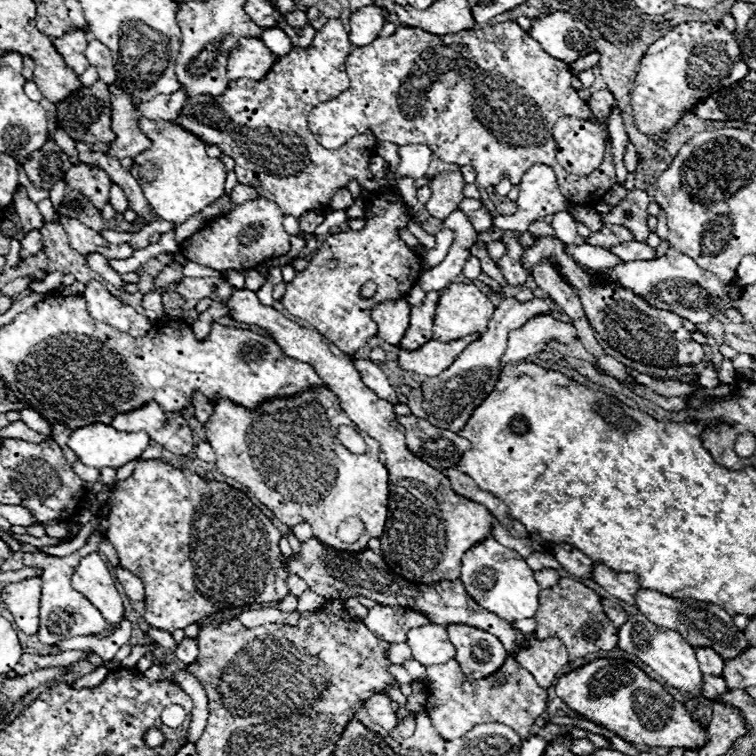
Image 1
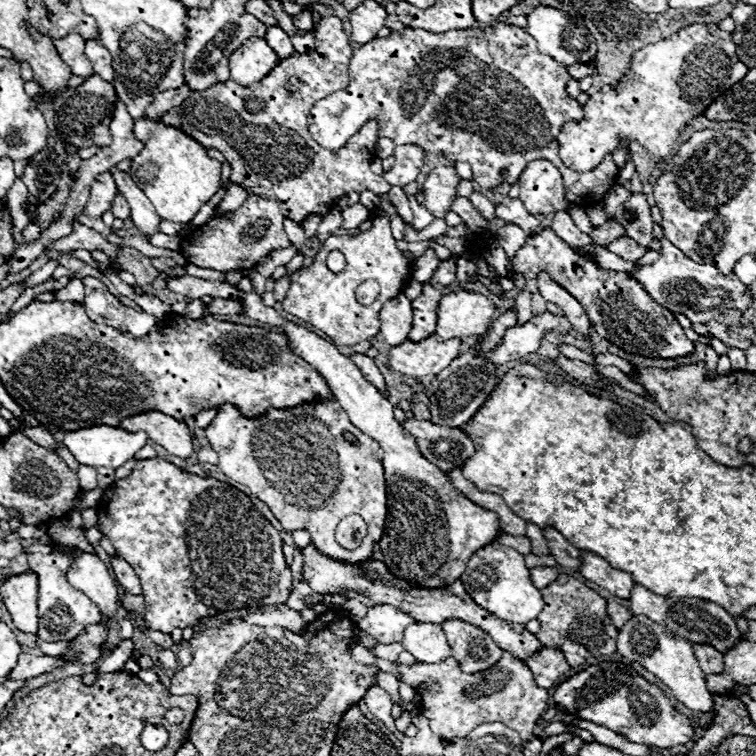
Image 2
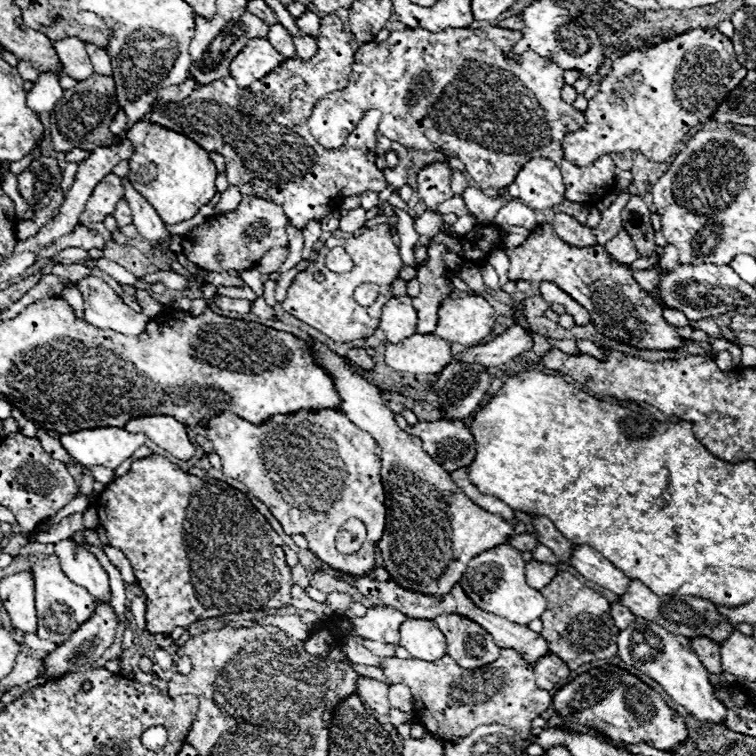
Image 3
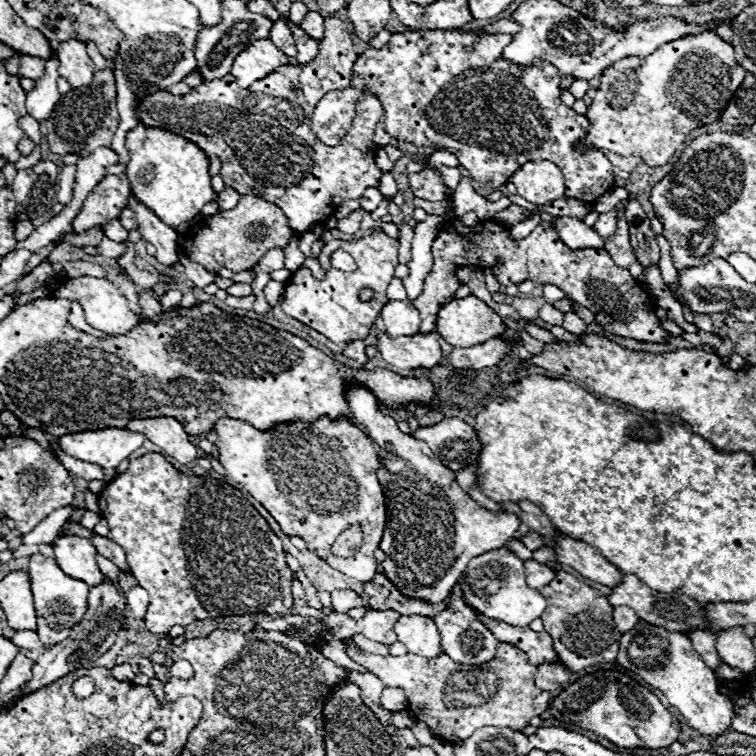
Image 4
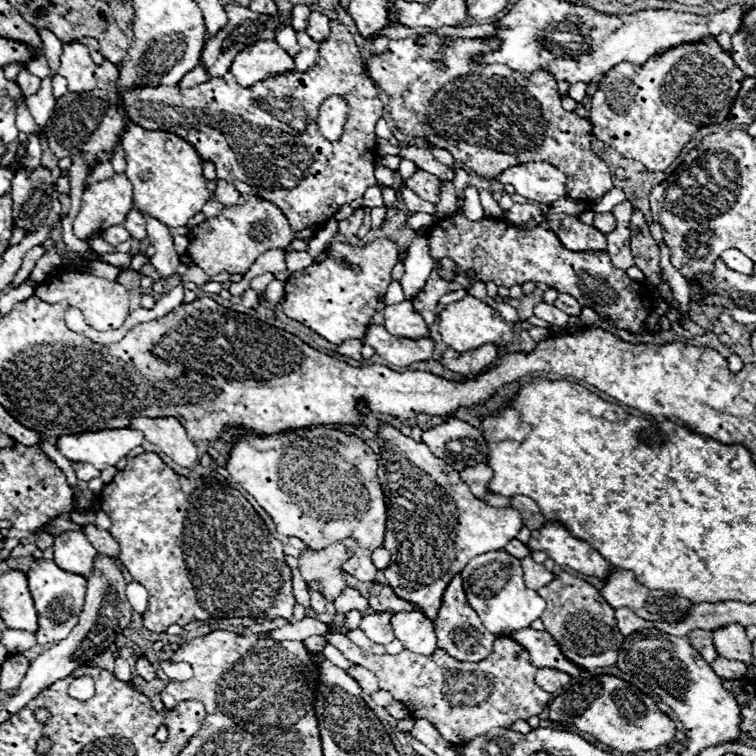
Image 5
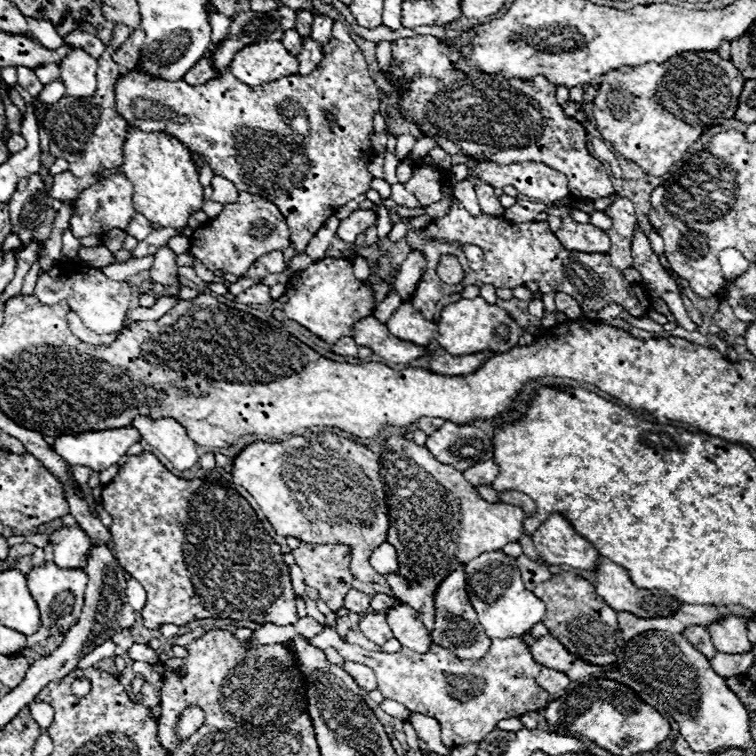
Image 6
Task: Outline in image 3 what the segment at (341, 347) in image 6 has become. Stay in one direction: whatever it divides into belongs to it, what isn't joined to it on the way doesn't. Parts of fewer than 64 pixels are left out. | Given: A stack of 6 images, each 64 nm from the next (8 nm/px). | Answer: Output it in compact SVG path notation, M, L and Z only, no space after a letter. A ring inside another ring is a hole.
M350 348L348 352L346 352L346 358L348 360L352 360L352 362L356 362L358 366L362 366L364 370L370 370L374 364L372 364L372 358L366 354L366 348Z

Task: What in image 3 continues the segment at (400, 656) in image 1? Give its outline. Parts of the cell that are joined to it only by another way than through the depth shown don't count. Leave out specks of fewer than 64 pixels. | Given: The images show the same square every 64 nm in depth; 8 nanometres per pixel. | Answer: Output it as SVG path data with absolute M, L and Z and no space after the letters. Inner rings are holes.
M362 640L362 644L376 656L392 656L396 650L396 644L382 644L382 642L374 642L374 640Z

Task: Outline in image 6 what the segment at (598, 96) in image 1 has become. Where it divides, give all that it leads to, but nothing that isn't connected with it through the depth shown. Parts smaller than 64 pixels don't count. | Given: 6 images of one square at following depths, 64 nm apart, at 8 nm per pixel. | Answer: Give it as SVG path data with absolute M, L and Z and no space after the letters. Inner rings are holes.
M710 52L680 54L664 64L648 62L632 68L622 66L602 76L598 96L594 98L594 120L602 138L608 140L618 154L636 162L648 176L664 176L678 160L684 158L684 154L688 154L688 148L700 140L704 130L714 124L722 124L722 120L734 118L742 88L744 78L732 66L732 62Z

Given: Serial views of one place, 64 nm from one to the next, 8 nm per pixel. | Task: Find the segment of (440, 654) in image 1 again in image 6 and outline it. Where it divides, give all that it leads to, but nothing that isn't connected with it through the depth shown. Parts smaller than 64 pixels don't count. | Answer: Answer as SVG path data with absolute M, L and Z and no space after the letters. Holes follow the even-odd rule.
M398 604L386 612L386 622L390 624L390 630L394 638L414 650L414 652L426 652L432 644L432 638L428 636L424 624L418 618L418 612L406 604Z

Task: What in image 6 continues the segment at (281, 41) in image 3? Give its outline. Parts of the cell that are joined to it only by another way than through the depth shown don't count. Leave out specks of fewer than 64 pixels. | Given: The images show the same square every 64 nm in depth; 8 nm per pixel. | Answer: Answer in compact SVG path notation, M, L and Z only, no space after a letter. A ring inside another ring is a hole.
M288 30L282 38L282 44L286 46L286 50L290 50L290 54L298 56L302 50L302 36L296 30Z

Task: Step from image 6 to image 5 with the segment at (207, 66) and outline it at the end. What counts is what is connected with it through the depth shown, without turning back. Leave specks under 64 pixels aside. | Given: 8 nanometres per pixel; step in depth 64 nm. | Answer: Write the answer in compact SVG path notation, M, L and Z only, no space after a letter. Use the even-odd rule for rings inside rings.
M198 64L194 70L190 70L190 74L186 74L186 78L182 78L180 84L186 86L186 88L192 88L192 86L206 82L206 80L210 80L210 74L206 72L206 68L202 64Z

